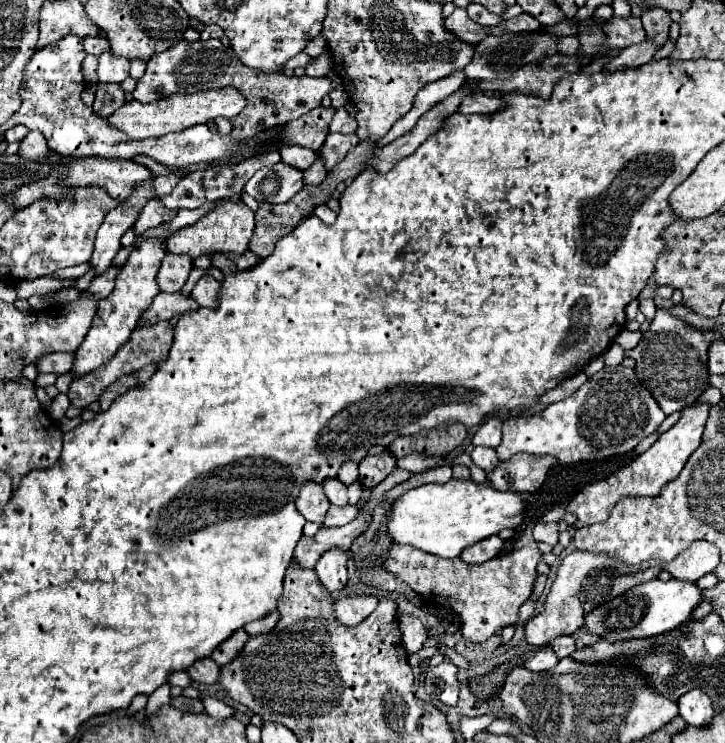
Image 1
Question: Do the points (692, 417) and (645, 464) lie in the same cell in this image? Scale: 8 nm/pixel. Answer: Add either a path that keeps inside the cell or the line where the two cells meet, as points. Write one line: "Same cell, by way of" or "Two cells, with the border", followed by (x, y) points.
Same cell, by way of (669, 439)

